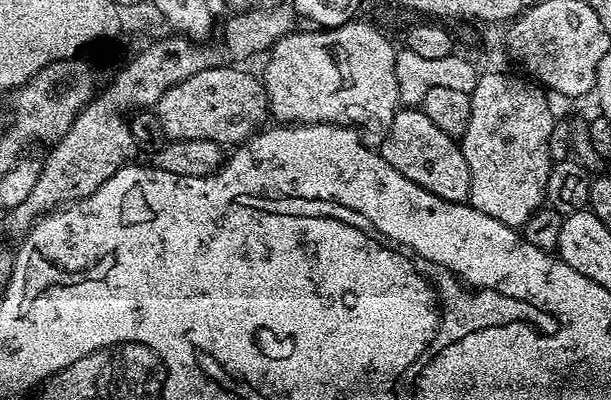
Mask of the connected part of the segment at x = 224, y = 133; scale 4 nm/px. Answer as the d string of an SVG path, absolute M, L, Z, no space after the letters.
M229 66L202 70L166 90L156 103L154 115L160 119L160 128L168 135L167 139L173 142L202 138L225 146L239 146L249 139L265 123L264 116L266 120L269 115L268 95L263 79L242 69Z

